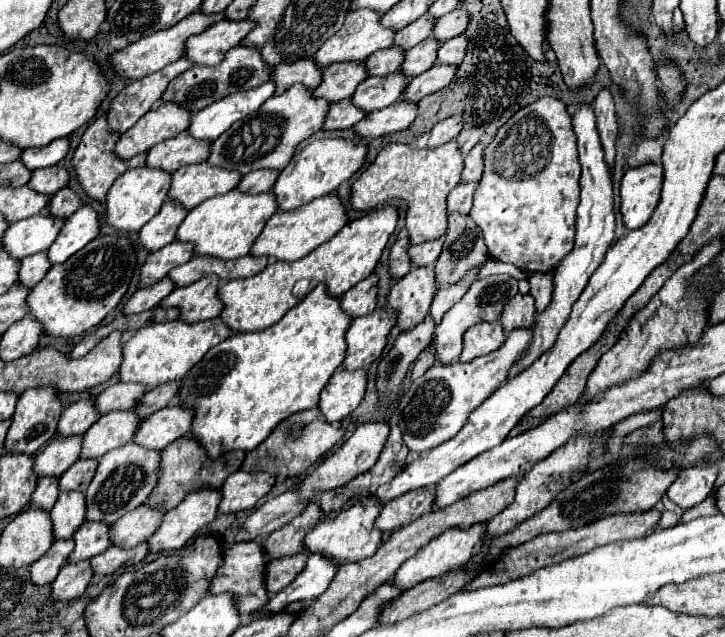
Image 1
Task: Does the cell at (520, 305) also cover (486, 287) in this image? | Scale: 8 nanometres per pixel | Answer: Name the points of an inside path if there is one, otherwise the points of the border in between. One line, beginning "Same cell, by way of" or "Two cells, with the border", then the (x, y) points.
Two cells, with the border (500, 321), (501, 314), (505, 309), (505, 304), (507, 304), (507, 302), (509, 302), (509, 300), (512, 297), (515, 297), (518, 293)

